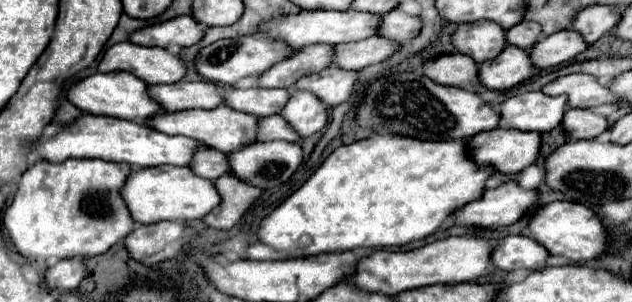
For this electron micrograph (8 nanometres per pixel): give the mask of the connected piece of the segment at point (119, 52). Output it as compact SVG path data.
M122 41L104 51L98 71L128 71L148 85L156 85L184 79L186 65L178 55L172 55L162 47L140 47L130 41Z

